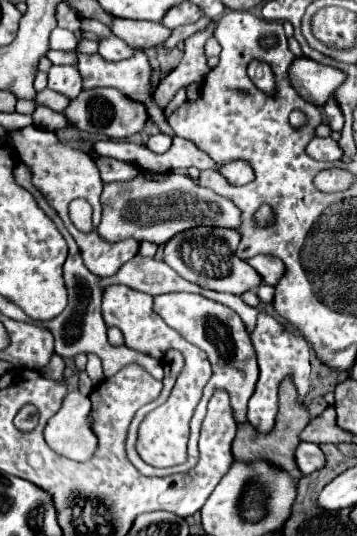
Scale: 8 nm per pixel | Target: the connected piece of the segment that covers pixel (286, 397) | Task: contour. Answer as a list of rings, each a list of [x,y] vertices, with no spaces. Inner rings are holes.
[[[292,376],[284,378],[282,384],[280,384],[280,410],[278,410],[278,416],[276,416],[276,424],[272,428],[272,432],[258,432],[250,422],[238,422],[236,428],[236,438],[232,440],[232,456],[234,460],[240,460],[240,462],[254,462],[254,460],[268,460],[270,464],[274,464],[276,468],[280,468],[282,472],[290,474],[294,480],[298,480],[302,474],[298,472],[296,468],[296,462],[294,462],[294,448],[296,444],[300,444],[300,438],[298,434],[306,428],[306,424],[310,420],[314,420],[316,416],[320,416],[324,410],[326,410],[328,402],[324,400],[324,396],[318,396],[314,398],[310,404],[304,404],[298,400],[298,392],[296,392],[296,386],[292,382]]]

